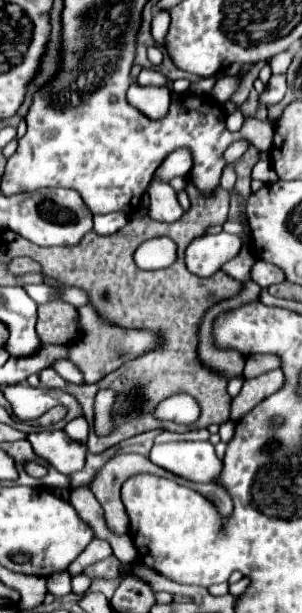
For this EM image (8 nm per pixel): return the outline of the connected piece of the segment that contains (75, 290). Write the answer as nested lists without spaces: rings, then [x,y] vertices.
[[[68,287],[68,289],[64,289],[64,301],[68,301],[70,305],[74,303],[76,307],[82,307],[82,305],[88,305],[90,303],[90,297],[80,287]]]

